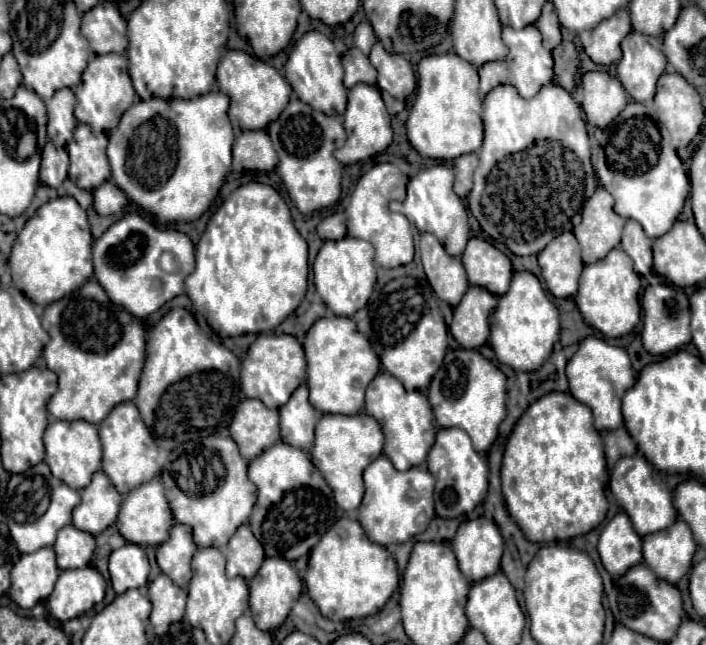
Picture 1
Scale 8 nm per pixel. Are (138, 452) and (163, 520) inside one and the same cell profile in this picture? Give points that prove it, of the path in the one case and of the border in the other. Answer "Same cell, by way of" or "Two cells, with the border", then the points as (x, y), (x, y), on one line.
Two cells, with the border (123, 496), (126, 496), (129, 492), (134, 491), (134, 489), (138, 488), (141, 484), (147, 483), (149, 480), (155, 479), (159, 476)

